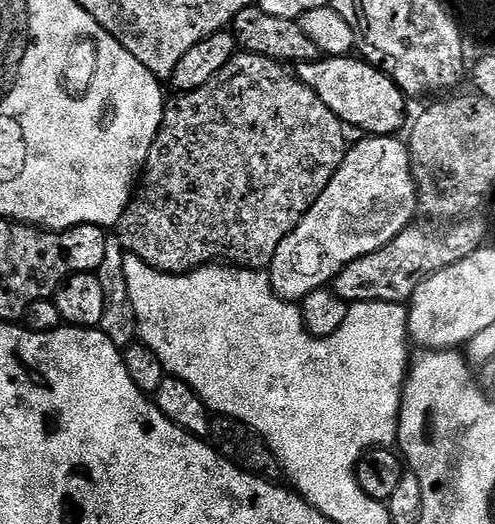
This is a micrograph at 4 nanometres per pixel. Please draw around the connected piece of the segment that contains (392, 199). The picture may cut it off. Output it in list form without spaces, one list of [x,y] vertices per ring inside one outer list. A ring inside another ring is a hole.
[[[365,135],[360,138],[362,141],[358,145],[350,144],[348,146],[345,162],[335,171],[331,183],[315,199],[311,211],[303,215],[303,219],[279,243],[279,251],[275,251],[273,262],[267,266],[269,282],[284,301],[300,303],[304,297],[311,295],[311,291],[326,288],[332,282],[333,278],[338,277],[343,267],[363,255],[371,255],[379,251],[391,239],[414,224],[415,218],[419,213],[419,194],[417,184],[413,182],[413,168],[409,162],[409,146],[404,140],[396,136],[375,137]]]

